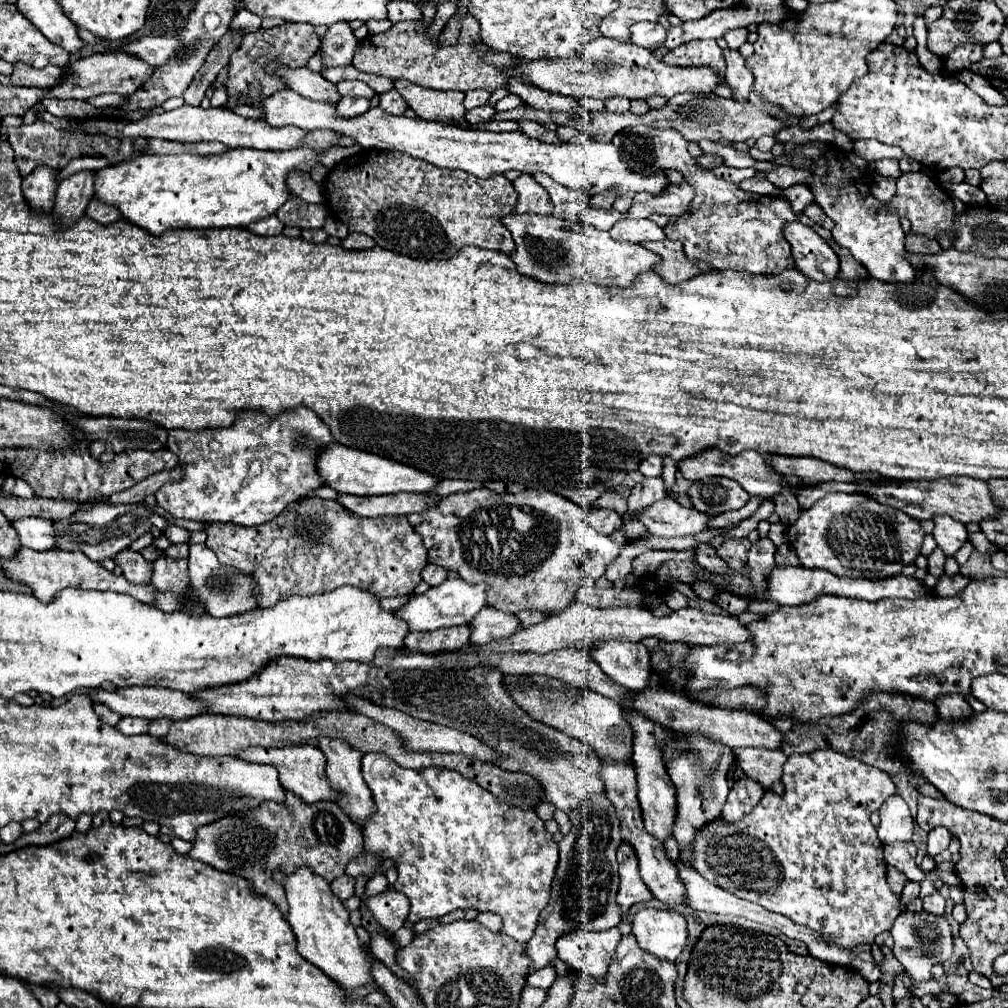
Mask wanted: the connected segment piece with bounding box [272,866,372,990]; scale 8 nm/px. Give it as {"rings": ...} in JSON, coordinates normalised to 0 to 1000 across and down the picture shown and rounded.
{"rings":[[[296,859],[296,863],[290,867],[272,863],[270,871],[282,879],[286,893],[286,917],[296,933],[296,944],[343,982],[351,982],[369,974],[367,956],[359,944],[359,937],[351,919],[345,913],[345,903],[341,895],[329,887],[327,875],[317,871],[308,859]]]}

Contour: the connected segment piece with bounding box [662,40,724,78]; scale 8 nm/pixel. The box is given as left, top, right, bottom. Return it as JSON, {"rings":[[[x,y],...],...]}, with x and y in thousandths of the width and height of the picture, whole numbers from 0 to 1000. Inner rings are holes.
{"rings":[[[688,40],[663,50],[657,62],[665,65],[706,65],[718,77],[718,54],[710,40]]]}

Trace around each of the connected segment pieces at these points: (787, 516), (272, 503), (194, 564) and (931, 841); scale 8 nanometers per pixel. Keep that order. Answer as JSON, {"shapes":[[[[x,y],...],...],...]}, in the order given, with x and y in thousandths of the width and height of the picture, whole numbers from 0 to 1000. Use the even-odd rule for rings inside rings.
{"shapes":[[[[770,490],[768,500],[770,500],[770,510],[778,520],[786,520],[794,512],[794,502],[786,490]]],[[[304,403],[294,407],[278,409],[270,415],[260,411],[260,407],[238,407],[234,419],[226,425],[202,425],[202,427],[183,427],[175,425],[167,429],[165,444],[179,454],[181,476],[163,480],[157,490],[157,500],[165,504],[175,514],[187,514],[196,518],[232,518],[240,522],[258,522],[278,510],[288,498],[302,494],[304,490],[319,482],[319,474],[313,464],[317,446],[331,440],[327,425]],[[272,452],[278,452],[274,456]]],[[[190,540],[188,542],[188,554],[187,554],[187,563],[188,563],[188,577],[192,583],[192,591],[198,591],[200,599],[204,601],[208,611],[220,613],[220,611],[232,611],[242,605],[254,603],[254,595],[250,593],[250,583],[252,577],[238,569],[236,565],[230,565],[230,562],[218,562],[214,550],[206,546],[202,540]]],[[[929,819],[929,823],[921,825],[921,847],[927,851],[935,843],[938,843],[942,837],[942,827],[937,823],[937,819]]]]}

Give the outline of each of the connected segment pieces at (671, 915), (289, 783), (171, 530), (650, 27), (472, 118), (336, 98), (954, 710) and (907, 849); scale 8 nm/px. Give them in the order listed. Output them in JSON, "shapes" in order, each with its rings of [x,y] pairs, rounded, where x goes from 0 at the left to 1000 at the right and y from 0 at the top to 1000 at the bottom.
{"shapes":[[[[663,901],[635,903],[627,913],[627,927],[637,942],[665,954],[671,954],[683,937],[681,911]]],[[[292,738],[284,742],[282,740],[280,742],[246,742],[246,744],[240,744],[238,752],[246,756],[256,756],[256,758],[270,758],[278,766],[278,776],[282,778],[282,782],[298,790],[304,798],[312,798],[317,794],[329,794],[329,796],[337,794],[337,786],[329,784],[323,772],[323,754],[315,740]]],[[[167,520],[163,532],[165,532],[169,538],[177,540],[177,538],[187,538],[187,532],[188,532],[188,530],[187,530],[187,526],[183,526],[183,524],[177,524],[177,522]]],[[[653,22],[629,24],[625,32],[627,32],[627,44],[643,50],[653,50],[661,38],[661,30]]],[[[474,105],[466,111],[462,111],[462,119],[472,125],[472,123],[480,123],[480,121],[490,119],[490,113],[492,113],[492,109],[488,105]]],[[[294,67],[294,69],[284,69],[278,71],[278,75],[284,79],[286,87],[294,89],[302,97],[308,99],[319,99],[319,101],[337,101],[337,91],[333,89],[333,83],[325,81],[319,73],[313,73],[306,67]]],[[[940,688],[929,692],[929,702],[935,714],[958,714],[966,708],[962,698],[952,688]]],[[[889,835],[883,839],[877,839],[877,847],[879,847],[879,855],[883,859],[891,861],[893,865],[897,865],[901,873],[905,873],[905,875],[917,873],[917,865],[909,861],[909,839],[907,839],[907,835]]]]}

